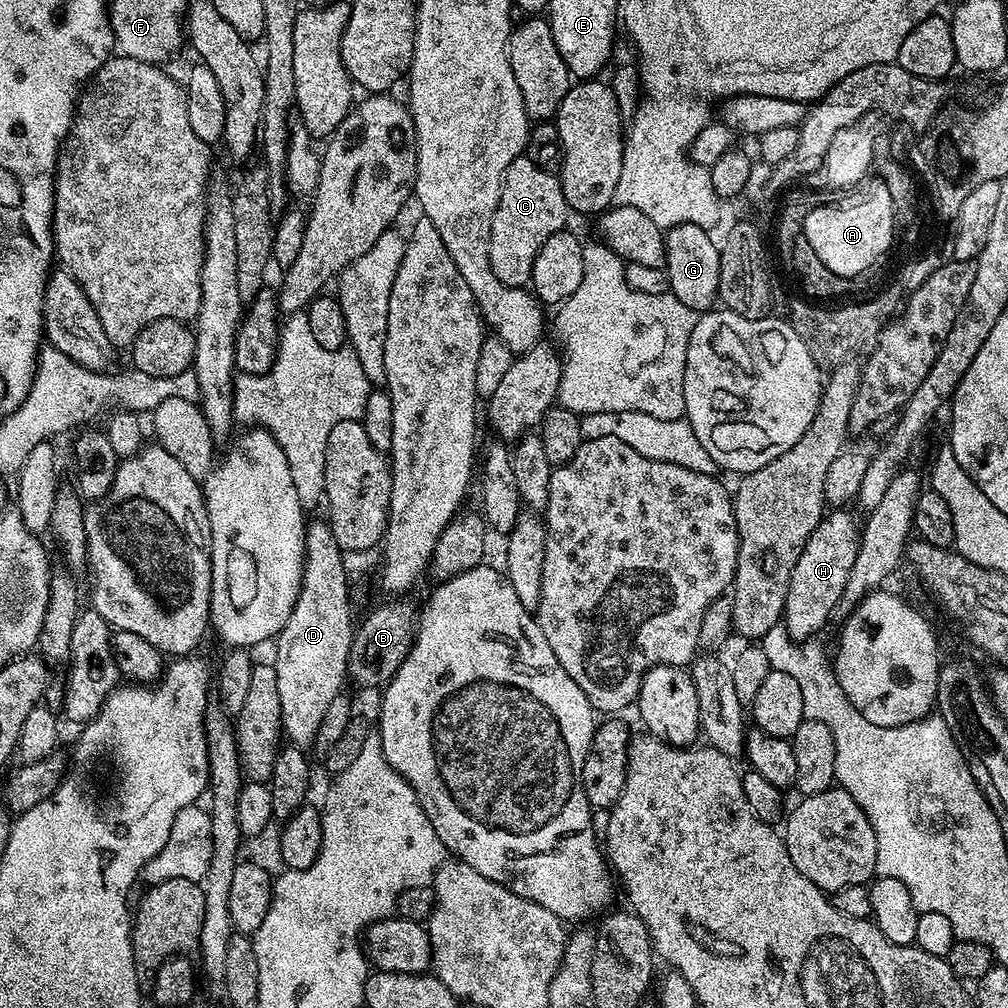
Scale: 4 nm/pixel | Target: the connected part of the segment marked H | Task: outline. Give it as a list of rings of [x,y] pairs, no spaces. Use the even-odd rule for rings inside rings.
[[[832,510],[821,518],[806,546],[802,546],[802,554],[798,554],[798,562],[794,562],[794,574],[790,574],[782,621],[792,640],[813,639],[820,634],[816,632],[827,626],[828,619],[833,619],[842,590],[846,590],[846,578],[850,578],[850,566],[854,566],[858,554],[860,534],[858,520],[856,524],[848,510]]]

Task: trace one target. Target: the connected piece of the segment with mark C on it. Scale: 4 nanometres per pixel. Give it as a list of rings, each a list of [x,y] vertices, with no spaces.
[[[526,154],[514,158],[504,175],[498,210],[494,210],[494,222],[490,226],[488,253],[494,278],[507,288],[525,287],[532,279],[534,258],[538,258],[542,242],[546,242],[550,234],[565,231],[568,216],[570,209],[562,194],[559,175],[534,166]]]

